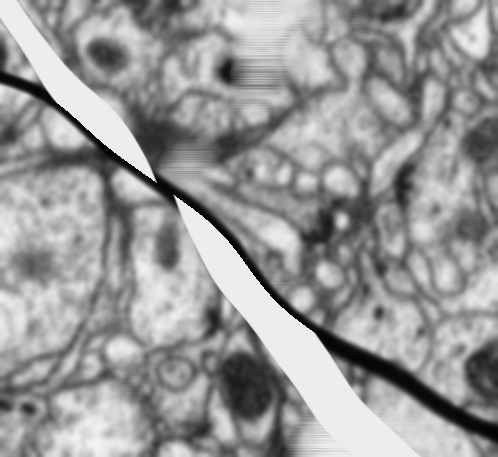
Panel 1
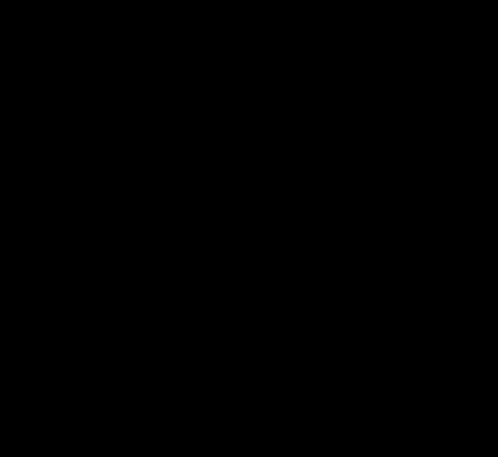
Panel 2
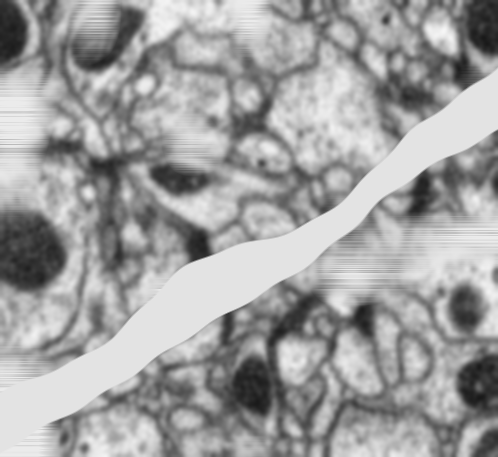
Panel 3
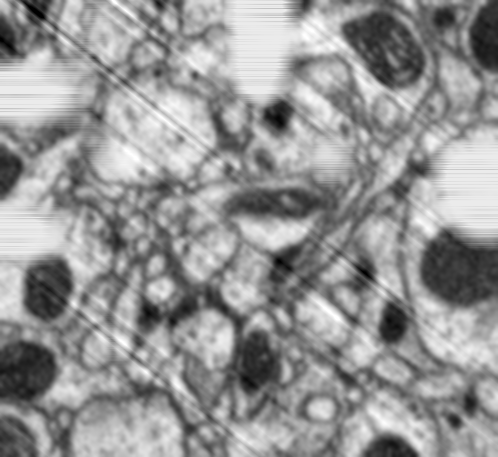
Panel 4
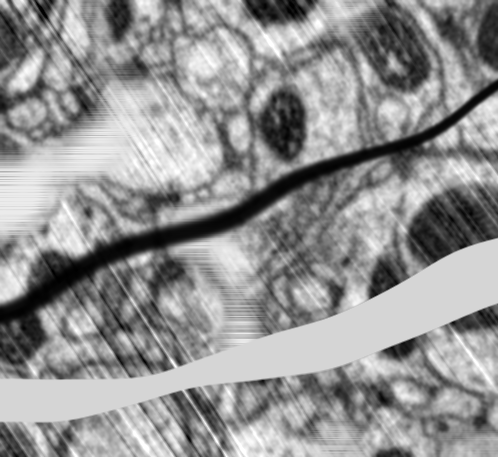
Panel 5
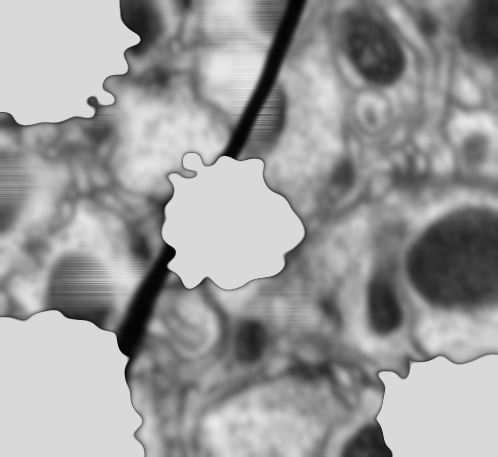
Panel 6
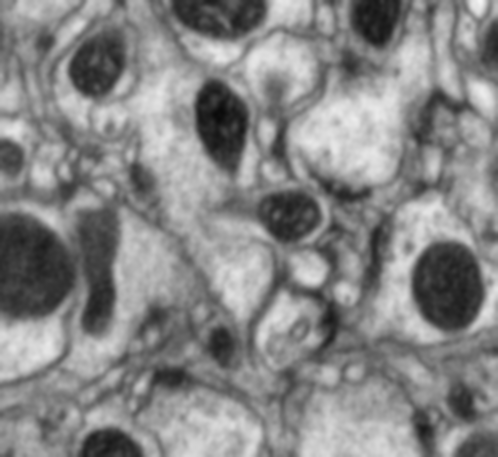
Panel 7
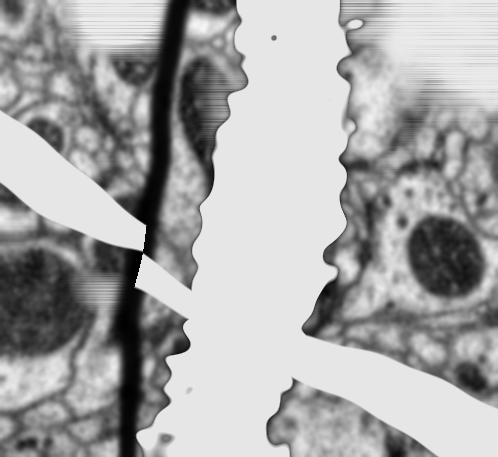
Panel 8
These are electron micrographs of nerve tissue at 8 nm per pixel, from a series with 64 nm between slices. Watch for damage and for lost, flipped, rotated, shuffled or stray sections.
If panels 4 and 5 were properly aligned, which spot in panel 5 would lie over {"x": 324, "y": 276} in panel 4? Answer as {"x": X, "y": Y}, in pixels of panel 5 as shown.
{"x": 314, "y": 253}

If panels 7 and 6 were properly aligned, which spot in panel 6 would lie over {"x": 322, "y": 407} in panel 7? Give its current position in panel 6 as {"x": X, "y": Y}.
{"x": 141, "y": 393}

